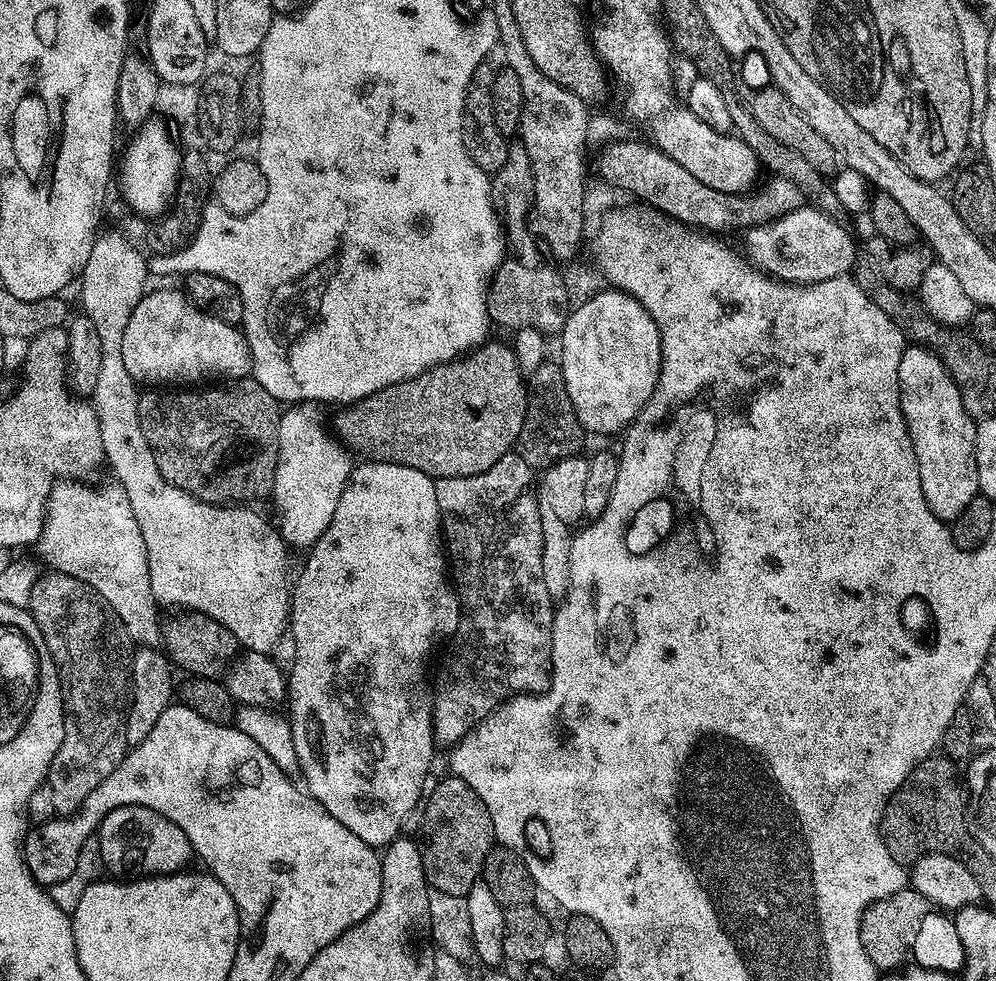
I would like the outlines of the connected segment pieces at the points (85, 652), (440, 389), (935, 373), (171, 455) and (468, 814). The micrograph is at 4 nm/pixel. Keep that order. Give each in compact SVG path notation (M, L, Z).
M48 570L45 571L45 573L45 576L42 577L41 580L39 577L32 585L32 597L28 599L28 608L32 613L34 622L38 626L38 630L44 635L48 652L56 664L56 673L60 675L60 694L64 698L64 737L62 738L62 746L58 750L54 762L48 767L46 783L54 790L56 797L64 799L65 796L68 800L73 799L69 802L67 808L69 813L73 813L80 811L82 802L86 802L86 794L90 794L90 790L98 787L99 784L120 765L124 753L127 752L130 747L128 739L126 738L126 722L128 721L128 710L130 707L130 697L132 695L134 641L132 635L125 630L124 623L116 617L116 613L108 607L108 603L106 603L89 584L84 584L78 578L74 578L65 572Z
M485 342L479 348L467 353L463 358L451 360L448 364L434 366L429 372L418 374L415 380L403 380L397 384L387 384L382 390L378 390L374 394L356 401L355 404L341 407L337 411L340 413L336 416L337 433L335 432L335 435L345 449L351 450L353 453L356 451L360 458L363 458L365 461L378 464L410 466L414 470L418 470L422 474L433 478L462 478L463 476L473 476L474 474L482 474L486 470L490 470L490 466L494 466L494 462L498 462L498 458L502 458L507 452L515 449L516 439L520 436L522 422L526 414L526 406L528 405L526 378L520 370L513 349L507 343L506 345L492 343Z
M905 347L902 362L898 362L898 386L900 409L918 458L922 494L939 520L954 521L980 492L976 469L976 424L968 416L962 394L946 366L936 357L935 351L927 347Z
M255 378L233 380L231 382L217 383L217 388L196 388L200 386L188 386L185 392L156 392L160 390L148 390L139 397L136 412L140 416L140 426L144 430L144 437L148 440L148 447L152 449L152 456L156 459L158 470L171 484L177 484L185 488L192 496L199 500L207 500L221 506L229 502L248 502L251 496L268 496L272 490L272 483L276 477L276 463L278 462L278 450L280 449L280 418L282 404L273 398L270 390L263 388Z
M449 775L447 779L442 781L432 793L429 791L422 804L424 817L420 820L418 843L422 854L424 879L431 887L444 891L447 895L467 897L469 890L481 879L480 873L485 871L486 867L481 863L481 856L487 851L490 829L488 829L487 813L480 807L476 796L472 795L468 787L464 787L464 782L454 775Z

